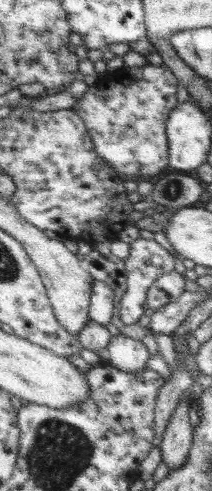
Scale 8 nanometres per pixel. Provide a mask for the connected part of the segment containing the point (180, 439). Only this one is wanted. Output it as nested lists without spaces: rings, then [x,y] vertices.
[[[188,397],[182,399],[182,403],[174,409],[166,431],[162,433],[160,441],[160,463],[166,465],[168,471],[176,471],[182,465],[186,465],[186,459],[190,455],[190,447],[194,443],[194,431],[188,423],[188,411],[190,411],[190,401]]]

